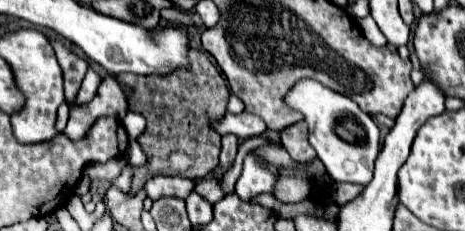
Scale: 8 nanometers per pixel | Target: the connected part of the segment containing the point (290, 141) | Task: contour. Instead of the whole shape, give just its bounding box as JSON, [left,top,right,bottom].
[280,121,316,163]

